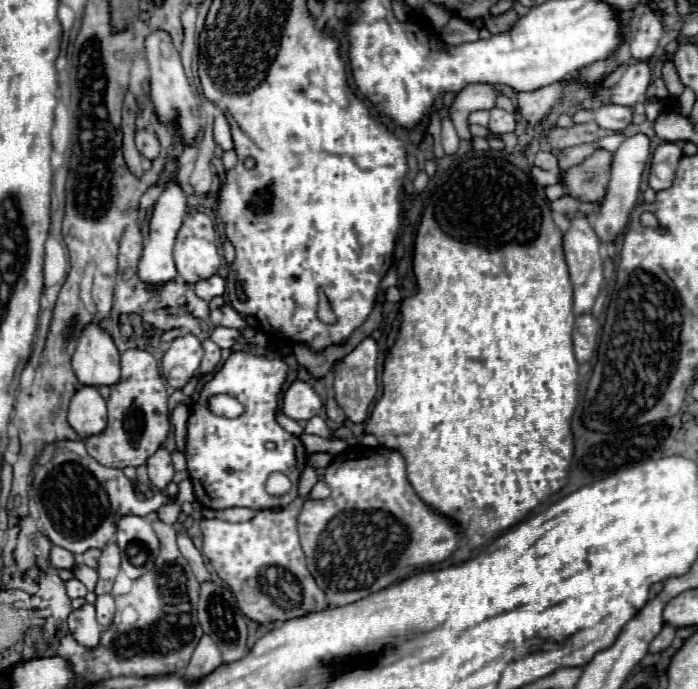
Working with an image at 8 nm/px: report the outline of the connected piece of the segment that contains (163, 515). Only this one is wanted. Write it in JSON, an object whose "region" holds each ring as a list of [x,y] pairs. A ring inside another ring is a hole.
{"region":[[[172,501],[172,503],[168,503],[168,505],[164,505],[164,507],[160,507],[160,511],[158,511],[158,517],[166,523],[166,525],[176,525],[178,523],[178,517],[180,517],[180,503],[178,501]]]}

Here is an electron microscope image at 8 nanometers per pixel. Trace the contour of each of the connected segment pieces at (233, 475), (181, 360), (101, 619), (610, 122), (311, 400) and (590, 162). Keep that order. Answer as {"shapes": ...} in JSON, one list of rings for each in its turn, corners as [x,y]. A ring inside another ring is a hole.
{"shapes":[[[[238,351],[232,353],[220,371],[214,373],[206,383],[204,393],[192,407],[188,419],[188,437],[184,451],[196,499],[204,507],[264,509],[286,505],[296,497],[298,477],[306,465],[306,449],[296,435],[286,433],[274,421],[278,411],[278,393],[286,379],[286,371],[288,365],[282,359],[268,359],[264,355]],[[222,393],[238,399],[246,407],[246,413],[236,419],[214,415],[208,409],[208,397]],[[266,441],[276,443],[276,449],[266,449]],[[276,471],[284,473],[292,481],[292,489],[284,497],[270,497],[266,493],[266,481]]],[[[188,333],[184,337],[176,337],[162,357],[162,373],[168,385],[174,389],[182,389],[194,377],[202,355],[204,349],[194,335]]],[[[98,595],[96,597],[96,619],[102,627],[108,627],[114,619],[114,597],[112,595]]],[[[606,103],[600,109],[596,109],[596,123],[602,129],[610,129],[610,131],[624,131],[632,123],[632,117],[634,117],[632,107]]],[[[294,381],[282,399],[282,413],[294,421],[312,419],[314,415],[318,415],[320,407],[322,407],[320,397],[304,381]]],[[[596,151],[580,165],[568,169],[566,191],[582,201],[602,201],[608,185],[612,155],[608,151]]]]}

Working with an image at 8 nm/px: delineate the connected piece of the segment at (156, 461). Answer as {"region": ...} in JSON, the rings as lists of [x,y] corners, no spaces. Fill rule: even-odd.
{"region":[[[160,447],[150,459],[148,459],[148,477],[154,489],[166,489],[166,485],[172,481],[174,477],[174,467],[170,461],[170,453]]]}

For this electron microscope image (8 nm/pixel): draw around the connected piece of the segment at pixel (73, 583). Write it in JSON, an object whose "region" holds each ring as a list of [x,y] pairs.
{"region":[[[68,579],[66,581],[66,591],[68,591],[68,597],[70,599],[74,599],[74,597],[84,597],[88,591],[86,591],[86,587],[78,581],[78,579]]]}

